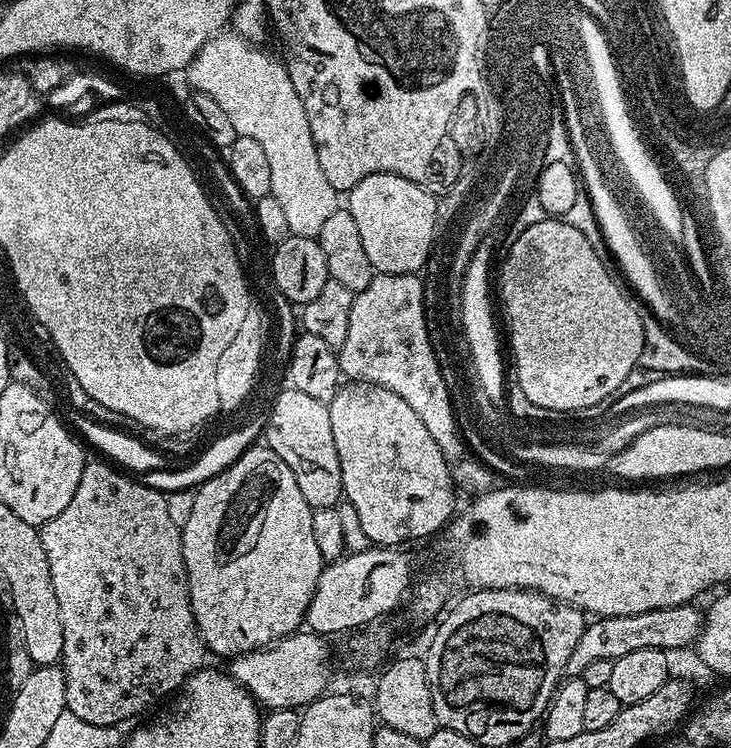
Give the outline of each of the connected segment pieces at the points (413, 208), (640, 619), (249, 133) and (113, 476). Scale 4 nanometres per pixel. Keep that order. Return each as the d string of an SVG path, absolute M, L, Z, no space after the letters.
M370 174L370 178L362 178L358 186L354 186L346 196L346 207L350 214L354 214L354 223L358 225L358 234L362 237L362 246L366 249L366 258L370 258L373 269L377 273L389 272L402 274L403 272L419 273L424 261L431 254L435 233L432 229L432 216L438 210L437 197L422 186L410 182L394 174Z
M695 603L679 604L673 608L655 608L642 614L622 614L621 616L601 616L585 623L582 638L564 667L568 676L580 676L590 662L598 658L614 661L631 654L634 650L662 648L665 652L675 648L686 648L695 645L700 631L704 628L705 613L696 609Z
M221 34L207 40L202 50L198 50L196 57L188 64L187 76L195 91L210 94L210 98L218 102L226 118L230 118L230 126L234 126L237 136L254 138L254 142L262 145L262 151L270 161L271 196L278 198L291 235L319 237L326 218L330 218L338 206L338 194L334 186L326 182L326 174L322 174L318 150L314 150L314 138L310 134L310 122L306 122L306 110L302 110L302 98L298 98L294 82L290 82L290 74L284 69L283 63L242 36Z
M85 463L82 478L78 478L78 490L74 490L74 498L50 522L39 525L42 550L46 550L46 562L50 562L50 582L54 582L54 598L58 598L58 614L62 614L62 654L60 664L66 678L67 712L82 718L82 722L90 722L94 726L111 728L123 725L123 720L144 712L155 700L163 696L171 697L177 690L183 689L184 681L201 667L200 659L206 656L204 642L200 638L200 631L194 622L194 614L190 606L188 593L188 575L182 558L182 529L174 526L170 513L166 510L166 495L148 484L139 484L139 479L117 470L111 463Z

